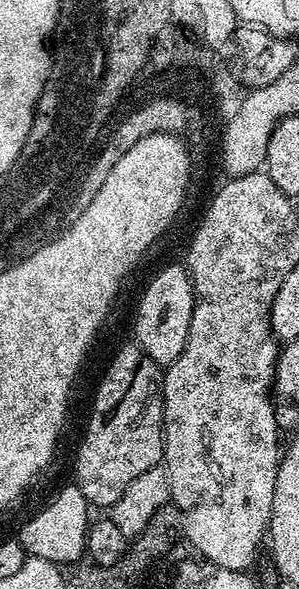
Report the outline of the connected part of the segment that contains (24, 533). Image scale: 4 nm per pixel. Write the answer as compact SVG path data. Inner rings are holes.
M76 484L66 486L43 510L38 510L16 534L16 540L24 547L31 558L48 560L55 564L83 561L86 552L86 533L92 521L92 507L87 502L84 492Z

